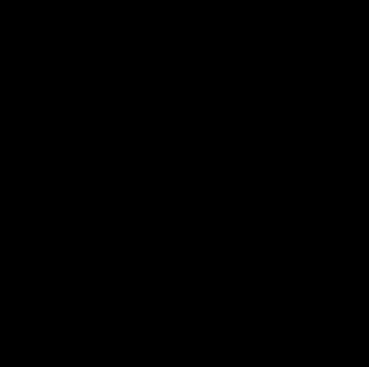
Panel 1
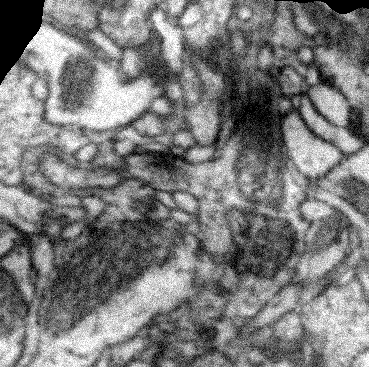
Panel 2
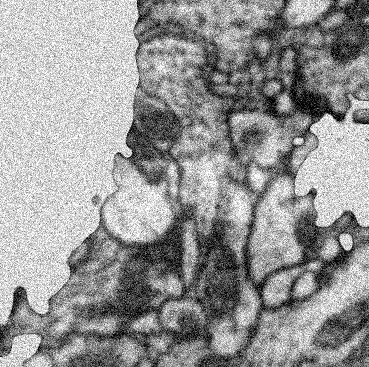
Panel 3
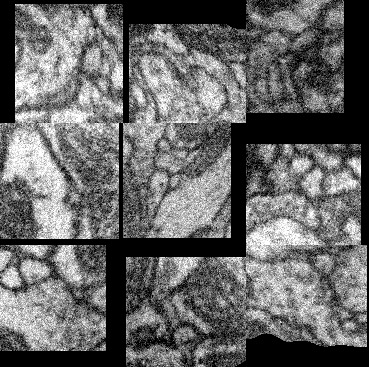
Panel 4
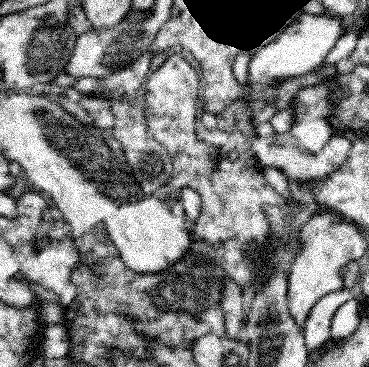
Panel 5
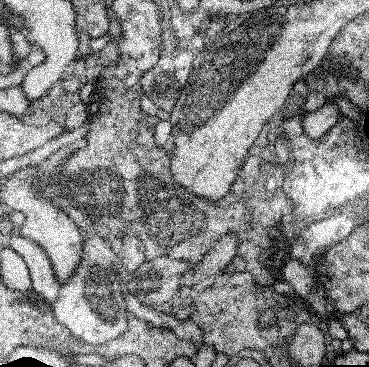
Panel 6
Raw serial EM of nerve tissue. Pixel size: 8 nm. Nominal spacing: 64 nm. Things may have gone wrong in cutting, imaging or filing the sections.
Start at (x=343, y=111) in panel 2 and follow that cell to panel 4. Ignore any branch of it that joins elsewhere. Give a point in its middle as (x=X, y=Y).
(x=9, y=279)

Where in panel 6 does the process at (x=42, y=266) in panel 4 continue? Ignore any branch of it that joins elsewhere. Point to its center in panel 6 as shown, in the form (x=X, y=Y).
(x=42, y=277)

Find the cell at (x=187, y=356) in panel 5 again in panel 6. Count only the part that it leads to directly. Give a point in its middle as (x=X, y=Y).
(x=222, y=254)

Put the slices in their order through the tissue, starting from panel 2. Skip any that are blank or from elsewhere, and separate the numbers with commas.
2, 6, 5, 3, 4

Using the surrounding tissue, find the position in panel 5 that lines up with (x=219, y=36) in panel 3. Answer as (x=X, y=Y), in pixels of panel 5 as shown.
(x=209, y=67)

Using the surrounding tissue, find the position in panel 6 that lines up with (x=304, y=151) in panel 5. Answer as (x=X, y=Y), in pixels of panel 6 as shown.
(x=44, y=97)

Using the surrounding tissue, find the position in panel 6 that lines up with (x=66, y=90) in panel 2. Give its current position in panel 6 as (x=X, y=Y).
(x=50, y=3)

